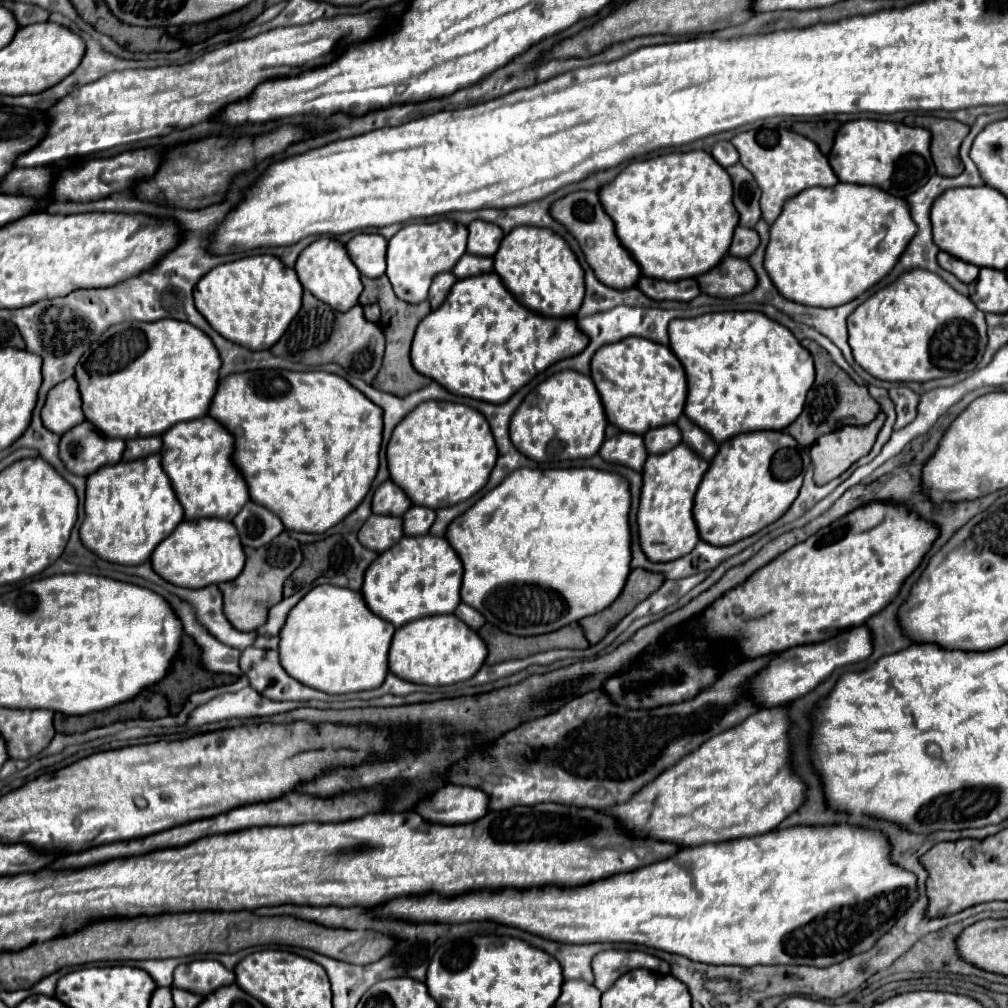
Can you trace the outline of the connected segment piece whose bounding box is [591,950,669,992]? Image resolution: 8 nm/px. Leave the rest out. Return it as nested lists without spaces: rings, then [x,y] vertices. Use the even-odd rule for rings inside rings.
[[[607,950],[607,952],[599,952],[593,962],[593,974],[595,974],[595,986],[605,992],[613,986],[613,982],[623,976],[625,972],[629,970],[635,970],[635,968],[647,968],[651,972],[657,972],[657,974],[669,974],[669,964],[655,958],[655,956],[649,956],[645,952],[639,952],[639,950]]]

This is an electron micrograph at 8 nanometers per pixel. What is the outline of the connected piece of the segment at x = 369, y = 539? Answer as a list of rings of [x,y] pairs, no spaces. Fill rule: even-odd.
[[[371,514],[359,530],[359,542],[375,552],[385,552],[403,538],[403,522],[395,516]]]

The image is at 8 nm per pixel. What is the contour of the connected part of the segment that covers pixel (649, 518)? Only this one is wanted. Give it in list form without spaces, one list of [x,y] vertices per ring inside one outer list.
[[[679,444],[665,454],[651,454],[643,466],[643,488],[637,512],[639,544],[651,562],[671,562],[689,554],[699,542],[693,520],[693,498],[707,472],[709,462],[699,458],[689,446]]]

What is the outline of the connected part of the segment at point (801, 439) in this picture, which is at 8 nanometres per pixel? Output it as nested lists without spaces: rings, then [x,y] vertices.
[[[803,340],[801,342],[813,356],[815,360],[815,370],[817,370],[817,380],[813,384],[813,388],[809,390],[807,394],[807,402],[805,402],[805,410],[803,414],[799,414],[799,418],[785,428],[787,434],[791,434],[799,446],[803,448],[809,448],[819,436],[823,434],[829,434],[831,430],[837,430],[841,426],[847,426],[847,424],[853,424],[853,426],[865,426],[869,424],[877,414],[879,414],[879,404],[869,396],[867,388],[865,386],[857,386],[855,382],[845,382],[845,384],[839,384],[839,378],[833,378],[833,372],[831,372],[831,356],[815,342],[811,340]]]

